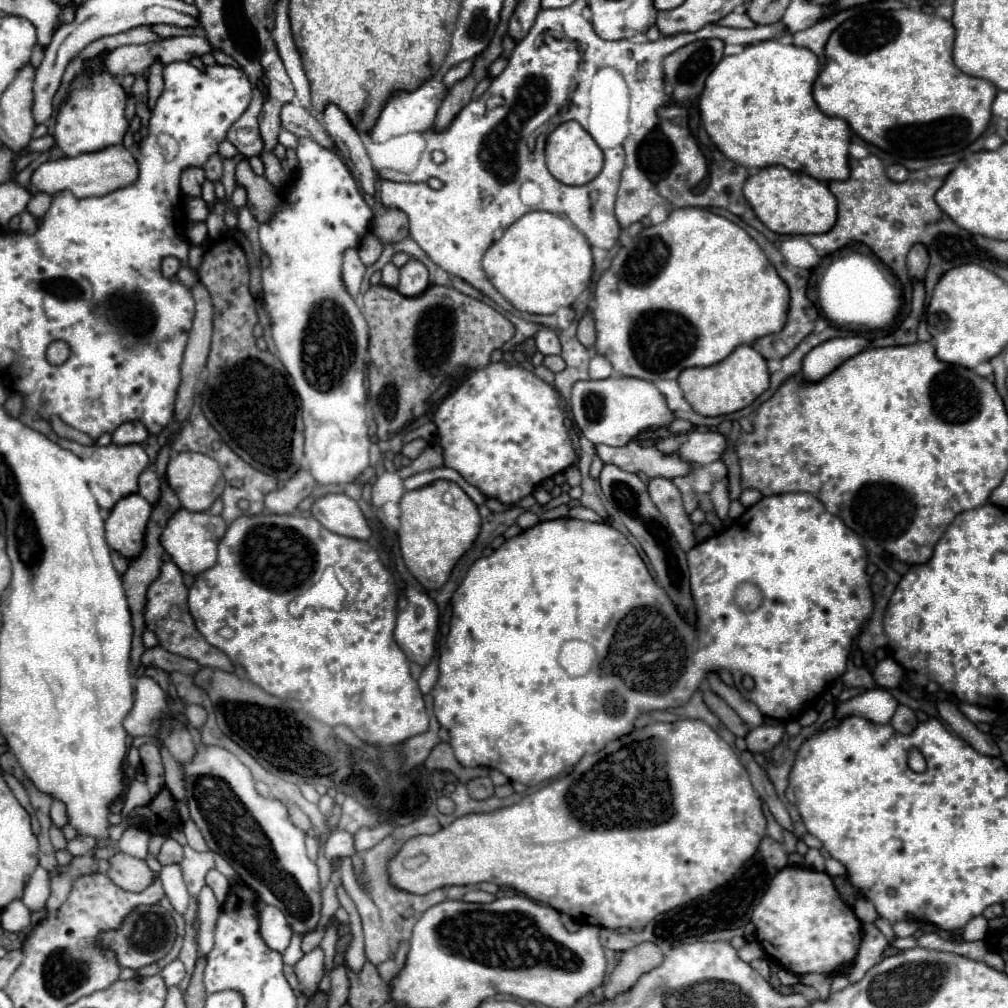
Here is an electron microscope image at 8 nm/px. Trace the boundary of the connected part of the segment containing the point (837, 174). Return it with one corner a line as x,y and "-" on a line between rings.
765,40
765,42
757,42
757,44
751,44
751,46
745,46
745,50
741,54
735,54
735,56
725,56
717,66
715,70
709,74
707,82
705,82
705,90
699,98
699,110
701,110
701,122
707,130
707,134
711,136
711,140
715,142
715,146
733,162
745,166
745,168
767,168
767,166
785,166
789,170
795,170
795,172
803,172
803,174
809,174
821,182
831,182
831,180
847,180
847,176
851,174
849,170
849,144
851,144
851,128
845,120
839,120
839,118
831,118
823,112
819,112
819,106
815,104
813,96
811,96
811,84
815,82
815,76
819,76
819,58
807,50
807,48
799,48
799,46
793,46
793,44
779,44
777,40

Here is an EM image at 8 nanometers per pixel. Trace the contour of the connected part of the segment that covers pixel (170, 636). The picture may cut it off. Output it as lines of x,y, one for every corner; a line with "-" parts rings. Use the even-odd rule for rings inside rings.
165,562
163,564
159,578
147,590
145,626
151,632
155,632
157,640
159,640
159,646
165,648
171,654
179,654
183,658
197,660
201,666
211,666
211,668
219,668
219,670
225,670
225,672
233,672
235,670
231,660
221,650
217,650
211,644
207,644
207,640
195,628
195,622
193,622
193,618
189,614
189,608
187,608
187,586
183,584
181,570
173,562
-
173,610
175,610
175,618
171,614

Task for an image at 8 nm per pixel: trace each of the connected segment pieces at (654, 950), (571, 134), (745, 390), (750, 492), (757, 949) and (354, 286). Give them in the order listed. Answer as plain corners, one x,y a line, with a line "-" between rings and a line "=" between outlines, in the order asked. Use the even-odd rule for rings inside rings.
643,942
623,952
619,964
605,984
605,1000
613,1000
615,996
619,996
619,992
627,992
627,988
633,988
643,972
651,972
651,968
657,968
661,962
661,948
651,942
=
565,122
553,130
553,134
547,138
545,146
545,160
549,172
567,186
581,186
591,182
603,168
603,152
595,144
595,140
579,126
579,122
=
739,346
723,362
707,368
687,368
677,378
685,400
701,416
723,416
753,404
769,388
769,370
765,358
751,346
=
745,488
745,490
741,492
741,498
739,498
739,500
741,500
741,504
743,504
745,508
749,508
751,504
759,502
759,500
761,500
761,496
763,496
763,494
761,494
759,490
753,490
753,488
=
753,940
753,942
749,942
749,944
745,944
739,952
739,958
743,960
743,962
751,962
751,960
755,960
755,958
765,958
765,952
761,950
761,946
=
355,248
345,250
345,258
343,258
343,282
349,290
349,294
355,298
359,294
359,286
365,274
365,264
359,258
359,252

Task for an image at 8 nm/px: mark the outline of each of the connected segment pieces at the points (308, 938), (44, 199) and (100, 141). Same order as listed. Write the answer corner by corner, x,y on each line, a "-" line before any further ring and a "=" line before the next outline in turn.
324,926
321,929
317,929
313,932
309,932
309,934
306,934
303,937
301,948
304,953
310,952
313,950
313,948
316,948
320,944
325,930
327,930
327,926
=
35,194
35,196
31,196
31,200
27,204
27,210
39,220
39,218
45,216
49,206
51,206
51,196
49,194
=
107,52
85,60
85,72
81,72
69,84
69,96
59,106
53,136
65,156
77,156
83,152
95,152
113,144
121,144
127,132
127,126
129,126
125,118
127,94
109,72
103,72
105,54

